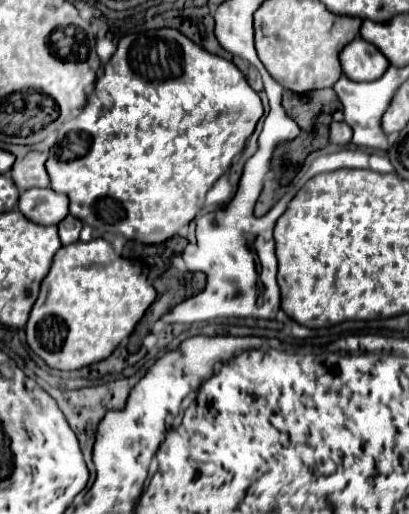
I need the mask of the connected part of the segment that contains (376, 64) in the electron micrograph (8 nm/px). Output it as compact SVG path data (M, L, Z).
M359 36L351 44L347 44L347 48L343 48L341 66L347 78L365 82L365 80L377 80L379 76L383 76L389 62L379 52L377 46L373 46L371 42Z

